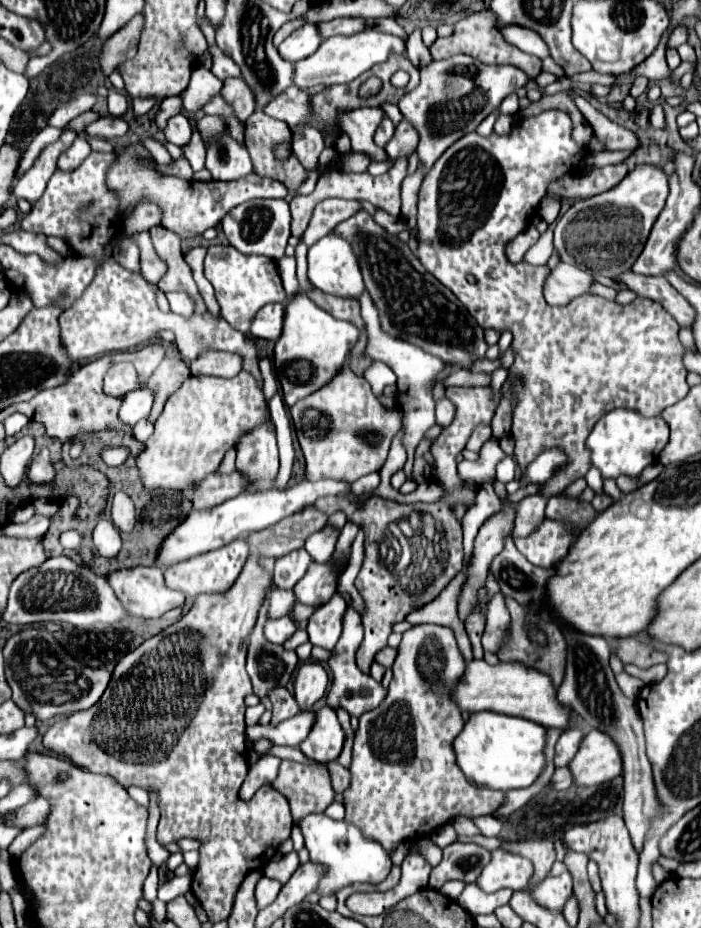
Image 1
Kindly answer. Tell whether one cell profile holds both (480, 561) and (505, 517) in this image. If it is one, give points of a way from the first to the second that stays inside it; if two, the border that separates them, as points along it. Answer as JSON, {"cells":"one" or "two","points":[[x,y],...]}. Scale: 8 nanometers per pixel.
{"cells":"one","points":[[484,552]]}

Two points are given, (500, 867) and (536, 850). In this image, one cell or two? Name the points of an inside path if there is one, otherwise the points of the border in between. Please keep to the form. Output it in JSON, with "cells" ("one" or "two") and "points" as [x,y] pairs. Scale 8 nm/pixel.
{"cells":"two","points":[[502,848],[512,853],[519,853],[529,859],[529,862],[532,864],[530,882]]}

